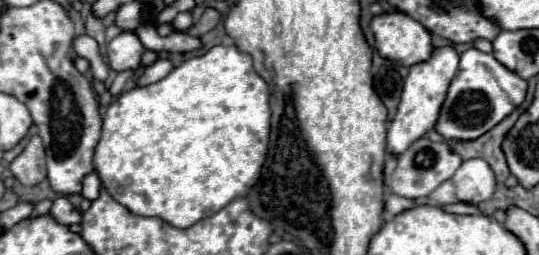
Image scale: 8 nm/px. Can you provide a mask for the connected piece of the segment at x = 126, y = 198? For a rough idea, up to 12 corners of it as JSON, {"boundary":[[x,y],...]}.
{"boundary":[[214,45],[110,103],[94,169],[192,227],[260,177],[270,89]]}

